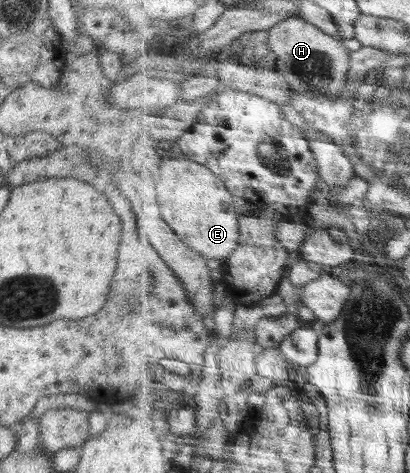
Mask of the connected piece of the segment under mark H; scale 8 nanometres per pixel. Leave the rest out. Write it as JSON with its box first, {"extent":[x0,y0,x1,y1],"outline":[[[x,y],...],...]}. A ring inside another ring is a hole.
{"extent":[269,16,353,98],"outline":[[[304,16],[291,17],[269,29],[269,47],[278,56],[276,69],[290,85],[313,98],[339,98],[349,82],[353,68],[352,53],[339,37],[333,37]]]}

